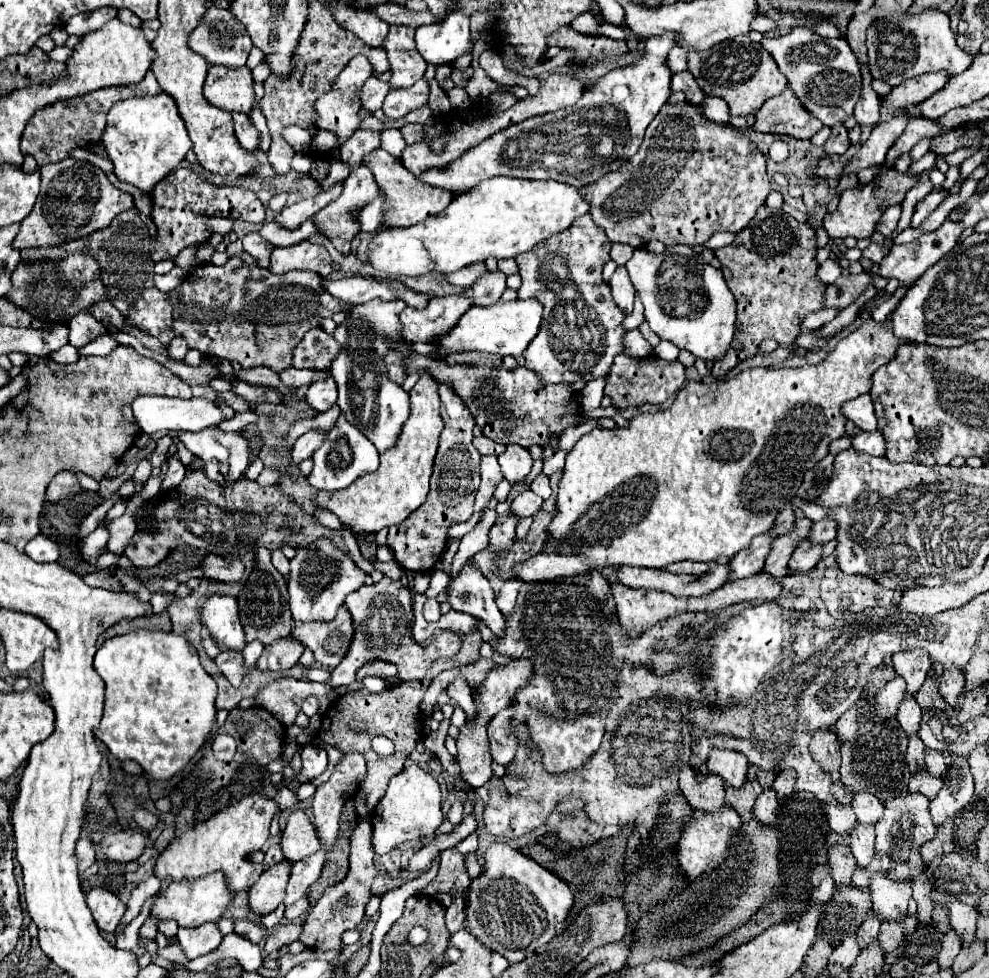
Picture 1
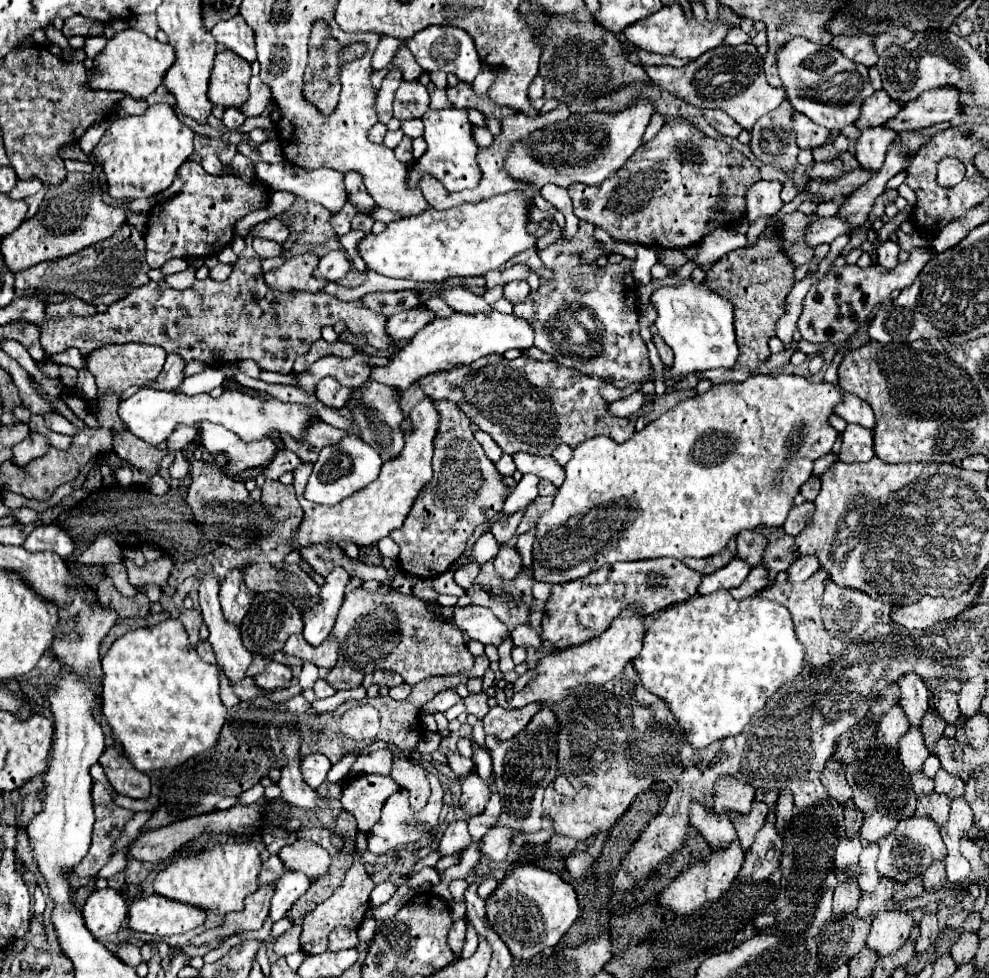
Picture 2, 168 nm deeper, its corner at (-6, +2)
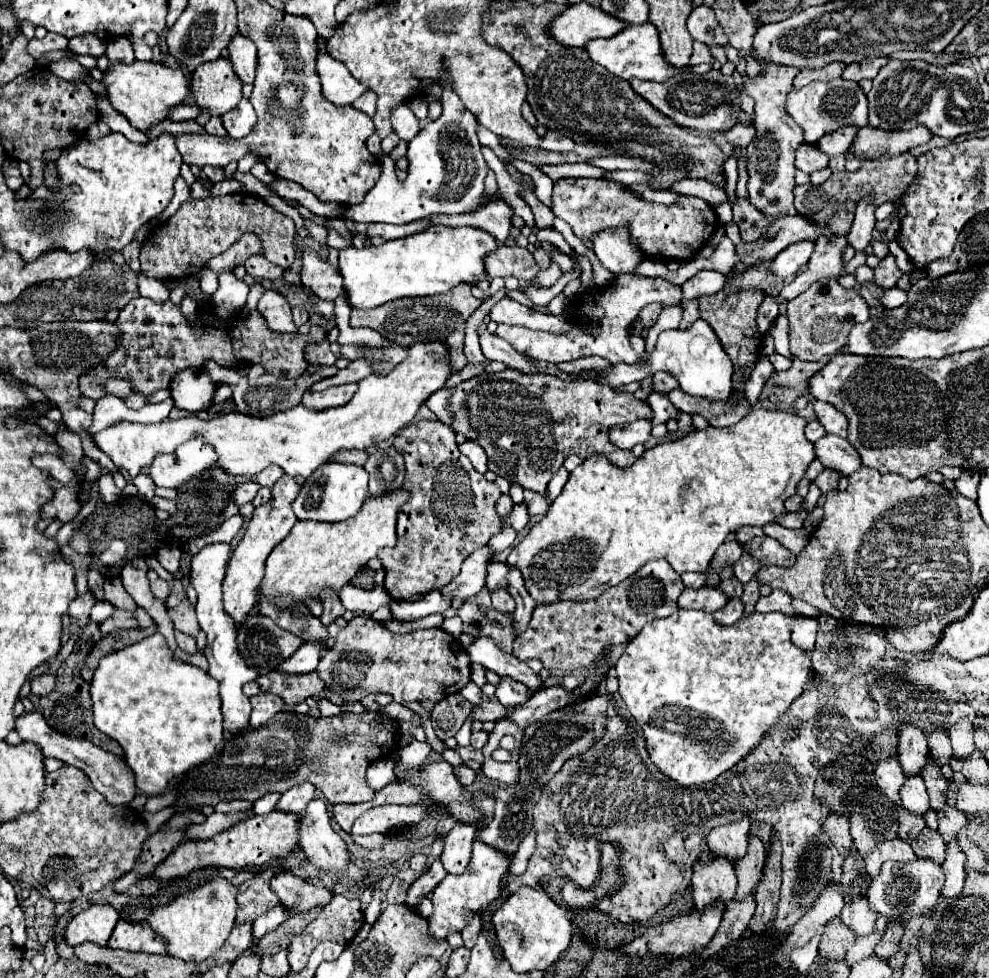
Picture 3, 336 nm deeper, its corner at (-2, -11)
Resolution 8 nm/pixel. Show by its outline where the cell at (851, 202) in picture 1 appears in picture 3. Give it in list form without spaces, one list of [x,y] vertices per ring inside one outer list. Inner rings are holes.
[[[802,241],[800,245],[792,245],[792,249],[784,249],[784,253],[780,253],[772,259],[768,271],[788,279],[788,277],[796,275],[798,269],[808,263],[812,249],[814,249],[814,243],[810,243],[810,241]]]

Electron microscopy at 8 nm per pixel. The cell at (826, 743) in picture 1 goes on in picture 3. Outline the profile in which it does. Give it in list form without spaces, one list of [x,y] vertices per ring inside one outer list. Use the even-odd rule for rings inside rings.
[[[830,813],[822,825],[822,831],[828,835],[830,843],[840,851],[840,855],[848,855],[848,851],[852,849],[852,837],[850,837],[850,823],[846,817],[842,815],[834,815]]]

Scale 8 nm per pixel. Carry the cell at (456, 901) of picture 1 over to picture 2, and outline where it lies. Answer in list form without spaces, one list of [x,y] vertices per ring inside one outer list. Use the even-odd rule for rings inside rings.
[[[460,918],[452,924],[450,932],[448,932],[448,944],[452,948],[454,954],[460,954],[462,950],[462,944],[464,944],[464,936],[466,936],[466,920]]]

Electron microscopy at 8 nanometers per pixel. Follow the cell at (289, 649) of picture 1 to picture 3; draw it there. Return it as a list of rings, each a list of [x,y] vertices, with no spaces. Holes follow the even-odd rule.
[[[264,693],[256,695],[256,697],[250,697],[250,703],[252,703],[252,717],[250,717],[250,725],[254,729],[266,725],[276,713],[282,711],[284,703],[278,699],[278,697],[272,697],[268,693],[268,697],[264,697]]]

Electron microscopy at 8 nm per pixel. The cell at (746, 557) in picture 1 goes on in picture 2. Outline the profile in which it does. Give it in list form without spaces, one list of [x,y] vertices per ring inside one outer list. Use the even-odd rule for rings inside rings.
[[[732,558],[724,568],[720,568],[714,574],[704,576],[698,592],[700,594],[712,594],[718,590],[730,590],[736,588],[738,584],[742,584],[746,580],[746,576],[750,574],[752,566],[744,560],[744,558]]]

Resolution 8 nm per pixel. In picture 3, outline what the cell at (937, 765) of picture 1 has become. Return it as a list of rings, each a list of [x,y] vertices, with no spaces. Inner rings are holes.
[[[946,805],[940,813],[938,813],[938,833],[944,837],[946,843],[950,843],[952,839],[958,837],[958,831],[966,825],[966,817],[956,809]]]

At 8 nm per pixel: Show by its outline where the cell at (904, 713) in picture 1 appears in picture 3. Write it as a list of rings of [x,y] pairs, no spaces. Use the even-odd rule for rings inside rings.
[[[906,777],[906,783],[904,783],[904,789],[900,791],[900,795],[902,795],[902,805],[910,813],[924,817],[930,811],[928,793],[926,793],[922,777]]]

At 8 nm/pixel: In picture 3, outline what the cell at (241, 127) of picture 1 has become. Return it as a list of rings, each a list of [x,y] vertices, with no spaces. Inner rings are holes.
[[[208,117],[208,123],[204,125],[204,129],[206,129],[206,133],[210,133],[210,135],[220,135],[220,137],[226,137],[228,133],[224,133],[224,127],[222,127],[222,121],[220,121],[220,117]]]

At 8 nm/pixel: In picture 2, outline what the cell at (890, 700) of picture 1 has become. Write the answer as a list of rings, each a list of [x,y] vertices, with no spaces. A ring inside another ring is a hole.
[[[894,704],[878,724],[878,742],[890,750],[898,750],[898,740],[908,728],[910,724],[904,714],[904,708],[900,704]]]

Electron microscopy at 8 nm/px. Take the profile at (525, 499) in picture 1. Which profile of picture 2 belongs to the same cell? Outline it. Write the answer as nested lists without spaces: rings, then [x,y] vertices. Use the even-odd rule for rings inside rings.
[[[518,510],[518,512],[514,512],[514,514],[510,514],[510,516],[494,522],[494,524],[492,524],[492,534],[494,534],[494,538],[496,538],[498,542],[508,542],[508,540],[516,534],[516,528],[518,528],[522,516],[524,516],[524,510]]]

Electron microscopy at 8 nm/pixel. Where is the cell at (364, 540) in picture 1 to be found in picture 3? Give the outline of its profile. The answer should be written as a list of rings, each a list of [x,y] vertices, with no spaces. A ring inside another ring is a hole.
[[[364,567],[364,569],[360,569],[360,573],[356,573],[356,577],[350,583],[354,587],[360,587],[360,589],[372,589],[374,587],[372,575],[374,575],[374,571],[370,567]]]

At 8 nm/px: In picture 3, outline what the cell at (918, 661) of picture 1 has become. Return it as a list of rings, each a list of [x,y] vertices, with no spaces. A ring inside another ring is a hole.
[[[904,723],[900,727],[900,747],[898,747],[898,759],[904,775],[920,775],[920,771],[928,763],[928,745],[924,731],[920,727],[914,727],[910,723]]]

